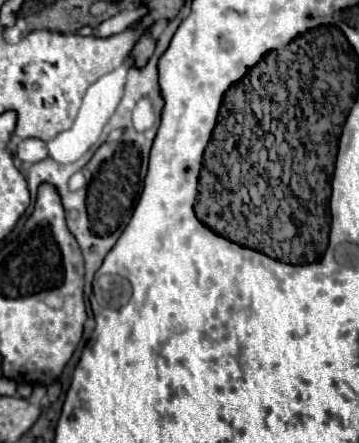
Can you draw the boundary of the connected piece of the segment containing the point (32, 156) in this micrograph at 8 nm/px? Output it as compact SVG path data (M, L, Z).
M24 139L16 147L16 157L20 161L26 161L26 163L38 163L44 157L48 157L46 143L40 139Z

